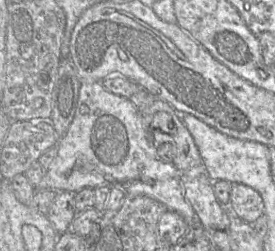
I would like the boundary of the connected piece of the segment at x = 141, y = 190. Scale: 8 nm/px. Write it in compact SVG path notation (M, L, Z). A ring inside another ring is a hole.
M102 81L82 82L76 113L67 132L59 139L57 148L57 156L49 165L42 180L35 186L36 190L50 189L77 193L87 187L93 189L102 186L119 188L125 195L155 199L164 204L168 211L178 213L190 227L198 225L197 215L185 199L180 172L172 163L161 159L154 147L154 142L150 144L148 141L141 112L129 99L107 91ZM83 104L89 108L87 114L81 113Z

